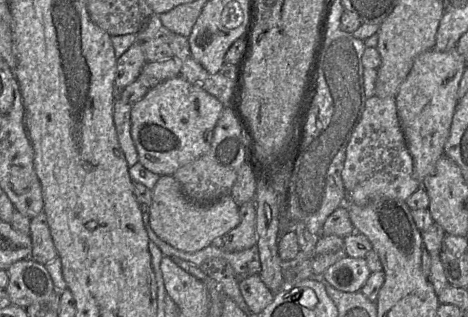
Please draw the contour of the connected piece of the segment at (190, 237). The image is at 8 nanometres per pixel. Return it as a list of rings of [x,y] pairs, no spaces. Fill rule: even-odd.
[[[162,175],[152,189],[149,212],[150,227],[170,246],[188,253],[197,252],[222,237],[240,223],[239,206],[231,194],[209,205],[197,205],[183,194],[180,183],[172,175]]]

